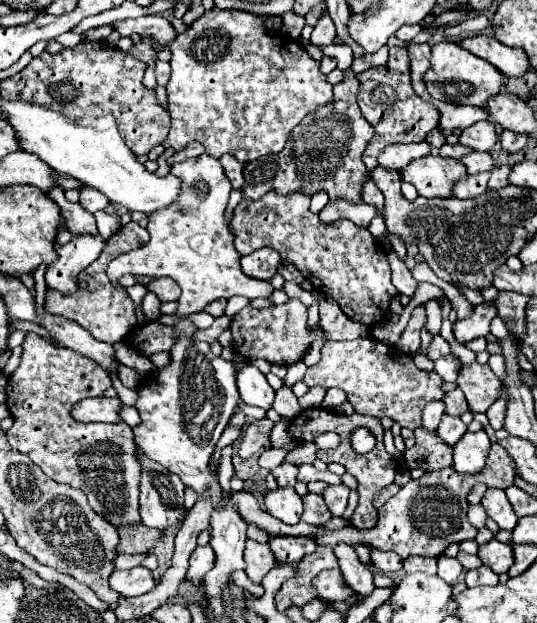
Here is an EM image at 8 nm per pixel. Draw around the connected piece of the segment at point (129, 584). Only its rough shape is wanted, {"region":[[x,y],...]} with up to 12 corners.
{"region":[[146,567],[114,571],[110,587],[122,597],[148,593],[156,585]]}

